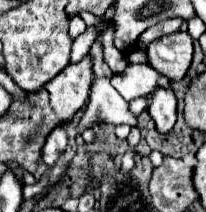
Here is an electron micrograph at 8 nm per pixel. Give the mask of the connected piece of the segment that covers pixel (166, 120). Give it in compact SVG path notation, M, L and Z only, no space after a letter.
M157 88L151 100L151 106L147 108L149 116L155 120L155 126L159 132L169 132L175 126L177 120L177 100L171 88Z

